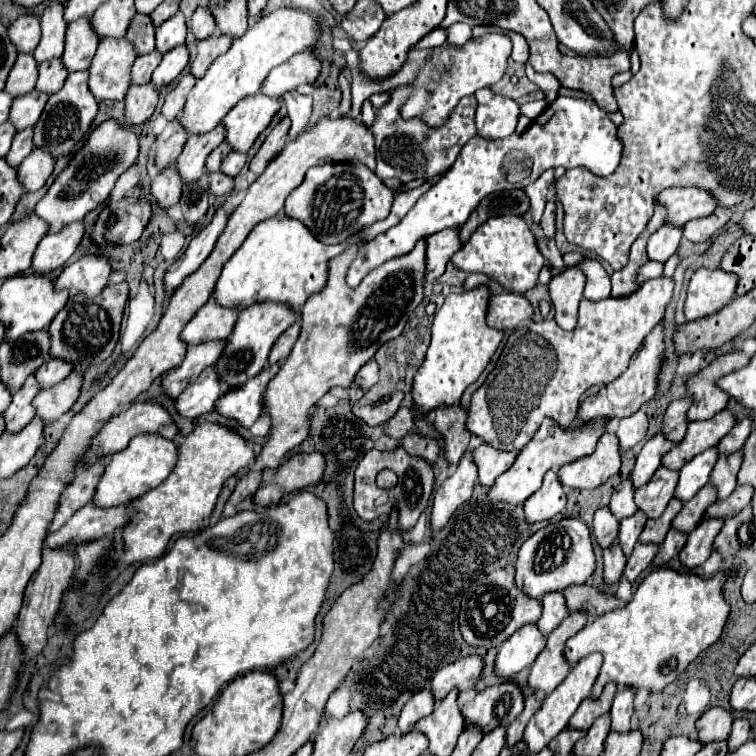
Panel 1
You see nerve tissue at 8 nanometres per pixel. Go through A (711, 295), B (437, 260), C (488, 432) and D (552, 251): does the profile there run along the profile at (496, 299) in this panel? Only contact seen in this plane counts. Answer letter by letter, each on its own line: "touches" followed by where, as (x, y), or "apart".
A: apart
B: apart
C: touches (521, 324)
D: apart

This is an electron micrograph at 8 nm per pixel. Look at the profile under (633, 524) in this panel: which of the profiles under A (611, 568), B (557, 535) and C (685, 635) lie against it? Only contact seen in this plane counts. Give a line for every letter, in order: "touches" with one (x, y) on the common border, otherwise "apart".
A: touches (621, 547)
B: apart
C: apart

